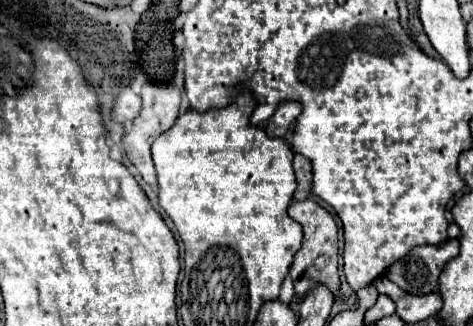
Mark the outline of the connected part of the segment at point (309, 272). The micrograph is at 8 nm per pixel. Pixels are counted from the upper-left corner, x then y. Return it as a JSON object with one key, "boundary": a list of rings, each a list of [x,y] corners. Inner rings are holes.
{"boundary":[[[312,199],[290,203],[288,215],[296,223],[300,223],[300,227],[304,231],[302,249],[296,253],[294,263],[290,267],[290,277],[294,281],[296,295],[300,299],[304,299],[316,285],[326,285],[332,291],[334,299],[338,299],[338,295],[340,295],[340,277],[338,277],[338,227],[336,227],[332,215],[324,207],[320,207],[316,201],[312,201]]]}

